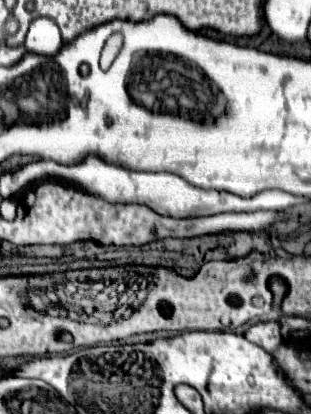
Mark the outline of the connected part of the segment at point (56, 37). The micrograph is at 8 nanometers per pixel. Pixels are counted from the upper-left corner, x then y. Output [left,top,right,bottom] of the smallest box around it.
[24,16,62,54]

